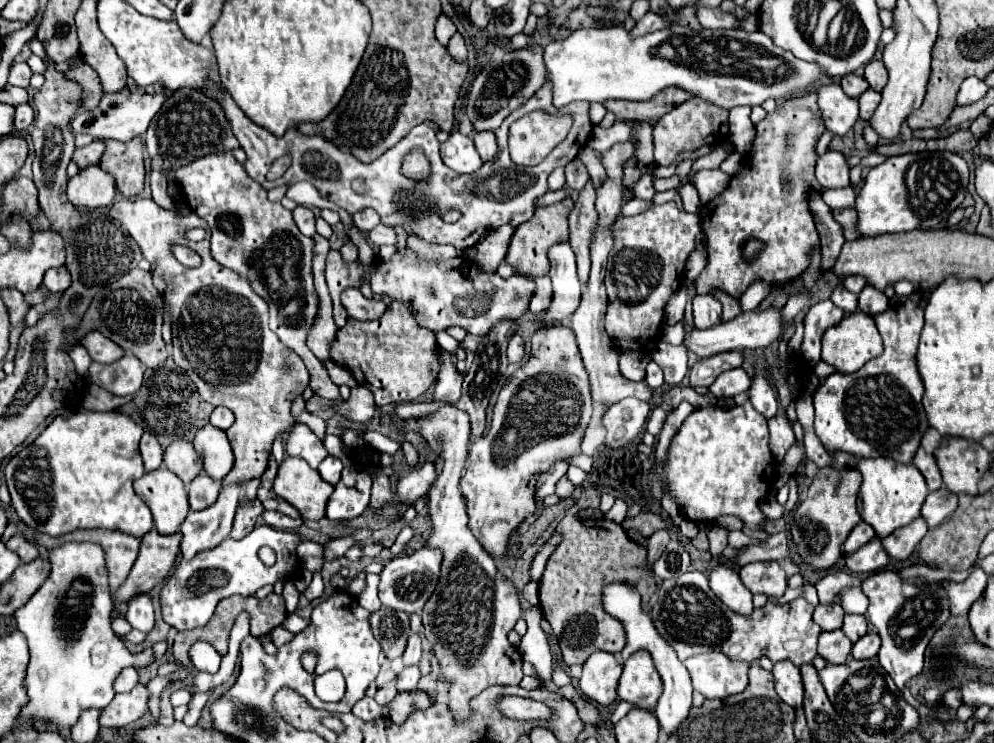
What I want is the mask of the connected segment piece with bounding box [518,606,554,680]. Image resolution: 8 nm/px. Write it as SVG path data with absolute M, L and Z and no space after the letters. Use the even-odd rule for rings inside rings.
M532 606L526 612L526 622L528 622L528 632L524 634L518 652L522 652L524 662L530 662L538 670L542 680L550 680L554 672L552 654L550 654L546 634L540 628L540 610L536 606Z

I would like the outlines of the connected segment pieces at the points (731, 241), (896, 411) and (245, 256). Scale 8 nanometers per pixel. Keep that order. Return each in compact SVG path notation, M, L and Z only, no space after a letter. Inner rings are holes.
M808 92L804 96L784 100L776 106L772 114L758 122L756 138L752 142L752 150L744 158L742 170L732 176L728 188L720 196L710 200L710 204L702 206L702 232L706 238L708 264L694 282L698 294L722 290L732 298L740 298L746 288L756 280L768 282L770 286L780 286L796 280L810 266L810 254L820 244L820 238L808 200L810 192L824 192L824 188L814 178L816 142L824 132L822 114L816 104L816 98L816 92Z
M914 292L908 296L906 302L900 302L896 306L888 308L886 312L878 314L874 320L876 320L876 326L884 340L882 356L870 360L858 372L830 374L826 378L826 382L820 384L820 388L816 390L816 394L814 394L814 408L816 408L814 430L828 452L842 450L842 452L862 456L862 458L882 456L882 458L892 458L892 460L904 462L904 464L912 462L914 452L920 448L920 438L928 430L926 412L922 408L924 386L922 386L922 378L920 378L918 366L916 366L918 338L924 328L924 302L922 300L928 300L928 298L930 298L930 292L926 292L926 294Z
M230 152L192 160L174 170L174 178L190 210L204 218L212 230L212 258L240 276L246 276L254 292L268 302L270 330L304 360L312 376L312 392L324 400L340 400L338 386L328 378L322 362L306 346L306 334L318 312L318 296L312 284L312 238L298 230L290 210L266 198L266 190L246 174Z

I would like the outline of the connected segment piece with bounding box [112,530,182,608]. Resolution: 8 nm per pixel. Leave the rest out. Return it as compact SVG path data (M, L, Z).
M150 530L142 538L140 556L136 558L130 576L124 580L122 588L118 588L118 592L112 594L114 608L138 594L150 592L156 584L166 580L178 558L180 538L180 534L162 536L156 530Z

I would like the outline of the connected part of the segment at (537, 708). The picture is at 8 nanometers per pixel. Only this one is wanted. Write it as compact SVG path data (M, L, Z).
M504 696L497 702L502 714L514 720L548 720L552 716L550 708L542 702L534 702L528 698L514 698L514 696Z

